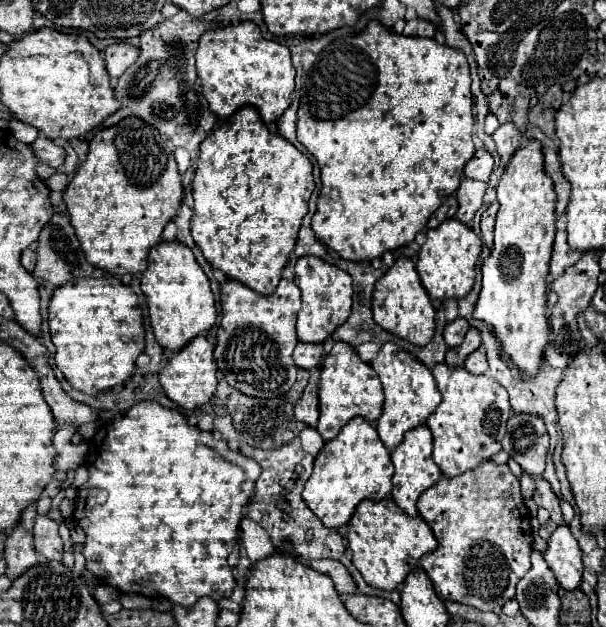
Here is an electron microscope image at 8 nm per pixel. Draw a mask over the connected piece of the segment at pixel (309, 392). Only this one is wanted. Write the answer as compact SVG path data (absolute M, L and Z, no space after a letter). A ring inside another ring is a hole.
M311 380L301 396L301 400L295 406L295 416L297 420L309 424L309 426L317 426L319 420L319 396L317 396L317 382Z

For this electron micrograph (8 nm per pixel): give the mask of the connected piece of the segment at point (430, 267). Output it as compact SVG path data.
M445 220L435 230L429 230L417 260L417 272L427 294L433 300L465 298L475 284L475 266L479 254L481 254L481 238L459 220Z

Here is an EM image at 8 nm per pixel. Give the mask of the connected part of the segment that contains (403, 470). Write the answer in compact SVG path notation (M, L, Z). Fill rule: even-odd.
M427 426L409 430L405 434L405 440L391 452L391 460L393 460L393 466L395 466L391 498L409 516L417 516L417 500L419 500L419 496L441 478L441 470L433 462L431 452L433 452L433 440L431 440L431 432L429 432Z

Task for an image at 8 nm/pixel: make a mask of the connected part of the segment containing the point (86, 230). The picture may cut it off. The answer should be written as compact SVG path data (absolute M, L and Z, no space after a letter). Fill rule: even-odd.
M125 118L119 124L101 130L89 144L87 160L79 166L67 190L63 192L69 222L75 228L85 258L95 268L107 270L117 276L145 272L147 254L155 244L161 242L161 232L165 224L177 216L181 198L183 184L177 162L171 156L171 146L161 140L159 132L153 130L153 126L137 118Z

